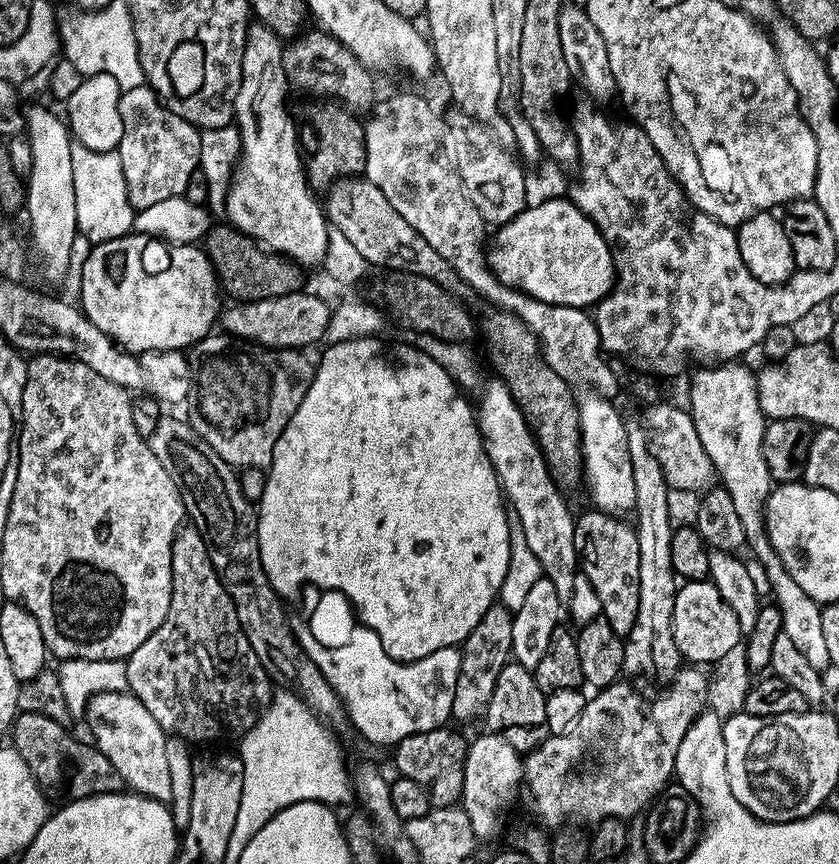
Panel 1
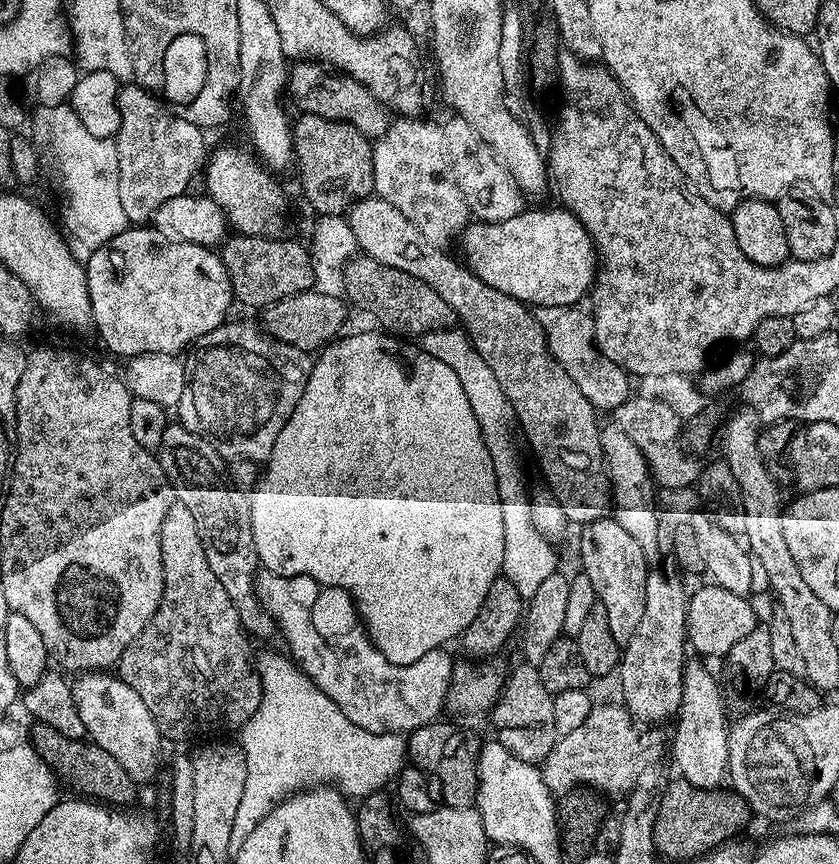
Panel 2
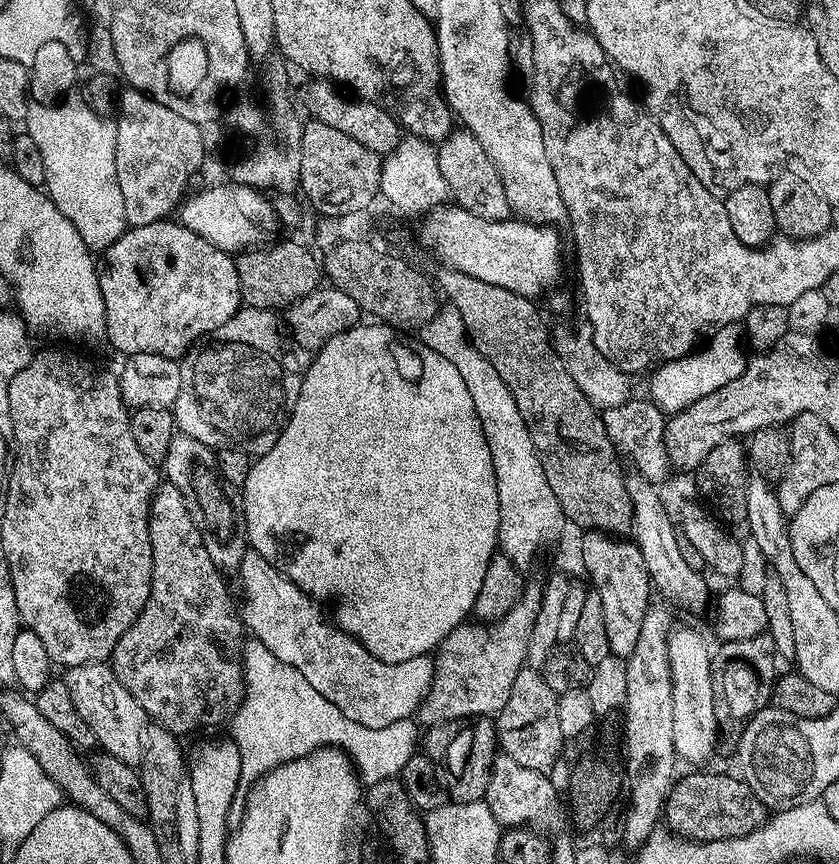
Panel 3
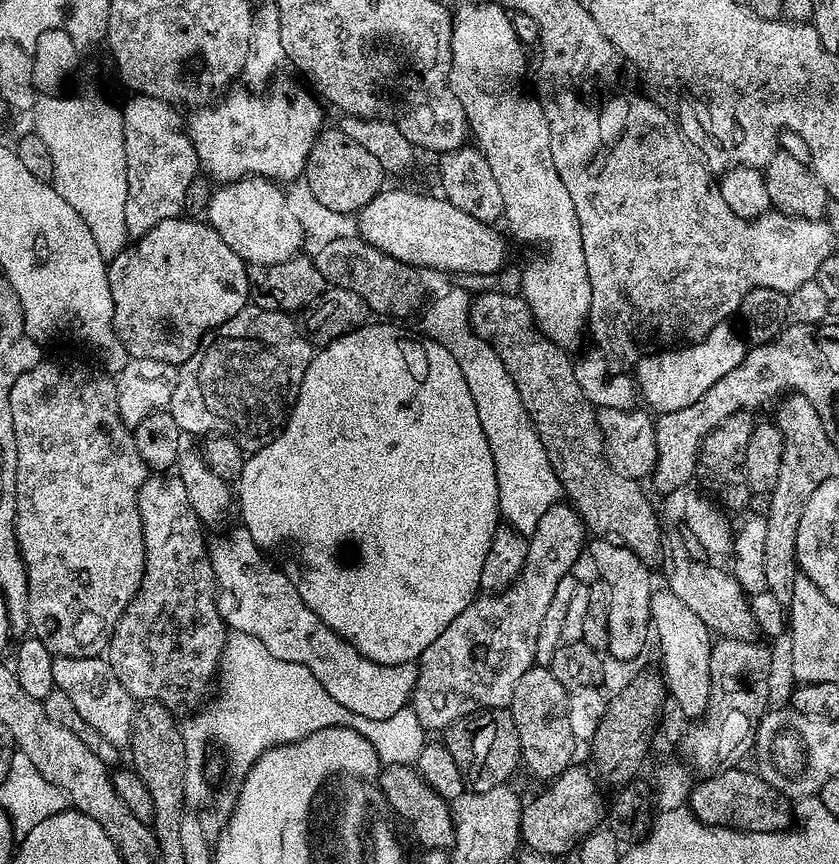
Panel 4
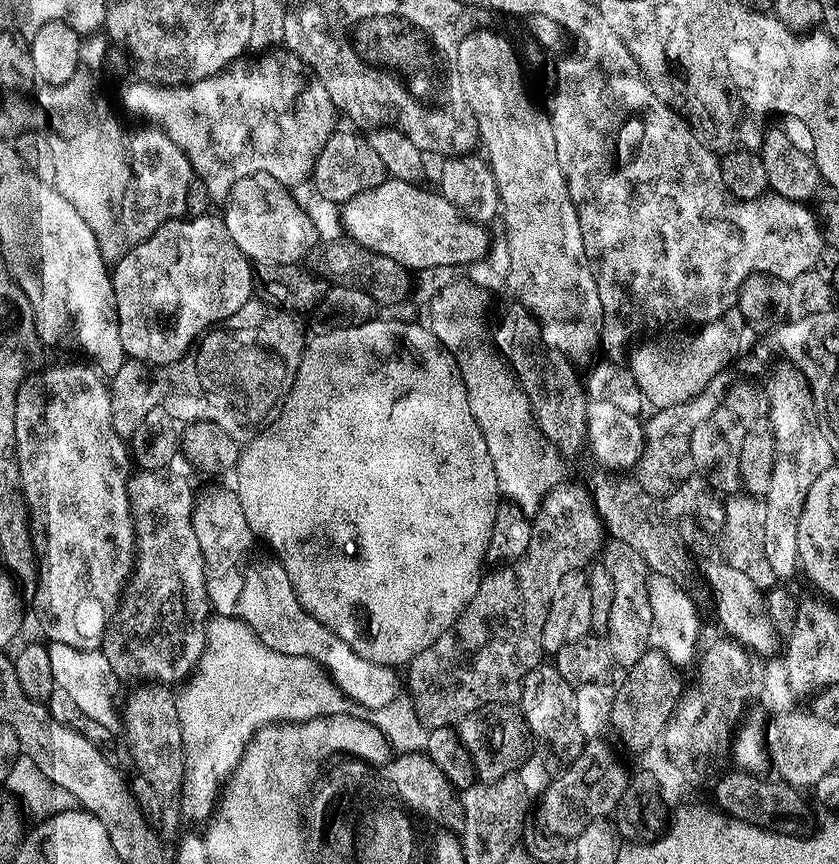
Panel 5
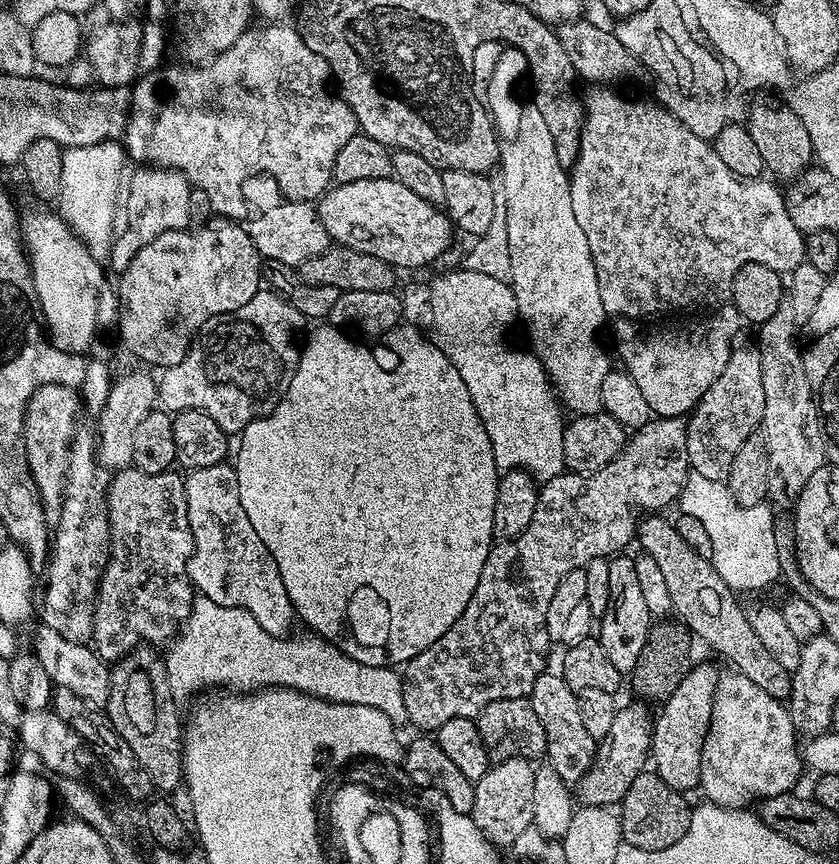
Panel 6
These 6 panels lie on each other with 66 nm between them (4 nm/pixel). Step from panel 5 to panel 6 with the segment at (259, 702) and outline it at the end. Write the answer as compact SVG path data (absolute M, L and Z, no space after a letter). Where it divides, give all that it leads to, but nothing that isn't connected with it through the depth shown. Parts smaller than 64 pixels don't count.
M197 595L182 631L170 646L172 664L168 681L174 702L184 706L192 692L199 688L225 684L228 688L251 690L269 686L294 688L322 700L334 700L337 704L363 704L366 700L364 684L397 683L397 673L395 676L391 667L365 668L323 636L307 635L293 635L291 638L271 636L247 612L218 606L218 602L210 602L210 598Z

